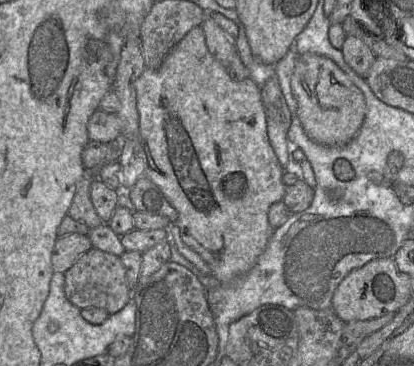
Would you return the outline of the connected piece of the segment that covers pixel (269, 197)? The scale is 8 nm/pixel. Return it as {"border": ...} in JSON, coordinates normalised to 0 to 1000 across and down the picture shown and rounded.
{"border":[[[471,71],[408,139],[391,169],[372,186],[350,186],[326,227],[329,290],[336,311],[336,374],[350,415],[348,481],[367,495],[430,582],[428,615],[435,620],[442,661],[478,691],[502,721],[510,751],[531,770],[551,770],[597,746],[638,689],[662,634],[647,601],[655,560],[681,549],[688,505],[681,478],[688,462],[676,451],[655,402],[645,366],[645,309],[638,292],[630,243],[599,210],[587,221],[556,213],[546,180],[519,161],[505,142],[488,71]]]}

